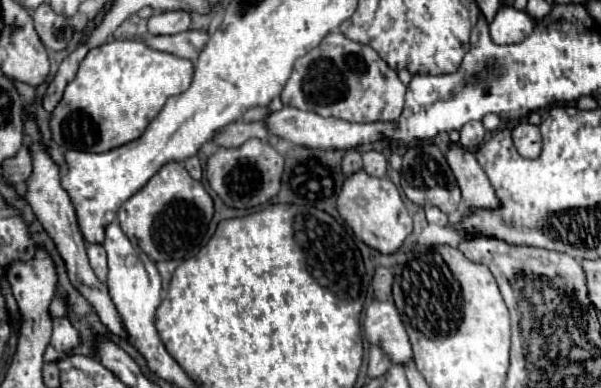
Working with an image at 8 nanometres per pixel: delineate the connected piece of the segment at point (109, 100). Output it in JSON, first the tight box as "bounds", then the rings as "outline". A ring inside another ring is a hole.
{"bounds":[50,40,192,152],"outline":[[[114,40],[92,48],[50,116],[52,140],[64,152],[108,152],[136,140],[170,96],[188,90],[192,68],[190,60],[156,52],[138,40]]]}

